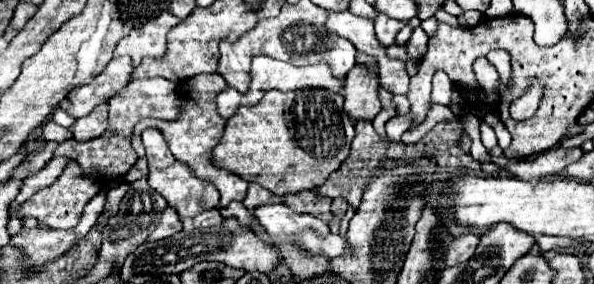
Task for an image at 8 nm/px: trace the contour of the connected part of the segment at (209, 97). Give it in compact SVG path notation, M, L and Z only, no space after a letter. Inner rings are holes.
M201 73L201 75L189 77L187 81L183 81L183 103L181 103L179 117L173 121L163 121L163 119L153 119L153 117L141 119L141 123L135 125L133 135L131 135L131 145L133 145L135 153L139 157L145 157L145 153L141 153L141 131L147 127L159 129L163 133L171 153L175 155L175 159L185 163L197 179L209 181L217 187L217 191L221 193L221 203L219 203L221 207L227 207L227 203L231 203L231 201L243 201L245 191L247 191L247 183L241 177L237 177L225 169L217 169L211 163L211 149L217 145L217 141L225 129L225 121L217 115L215 95L217 95L217 91L221 91L225 87L227 87L227 83L219 73Z

